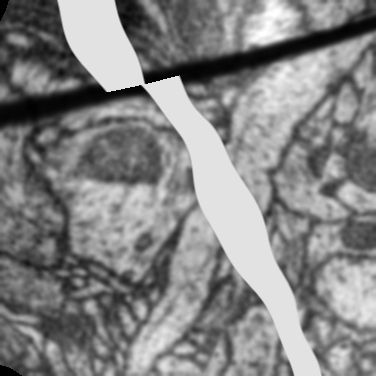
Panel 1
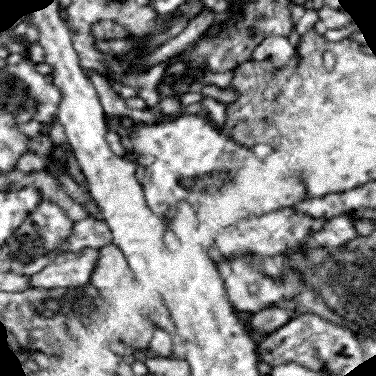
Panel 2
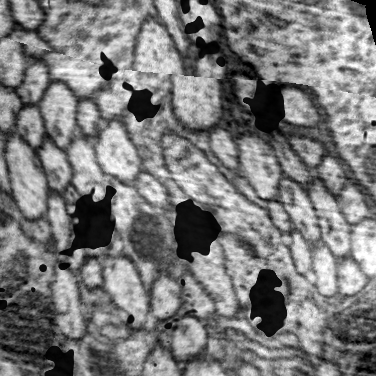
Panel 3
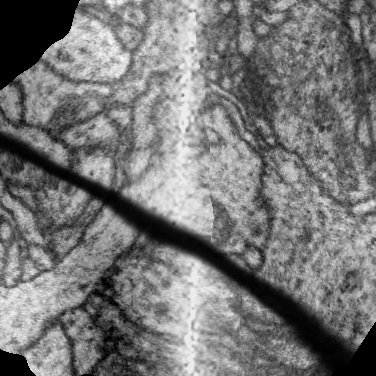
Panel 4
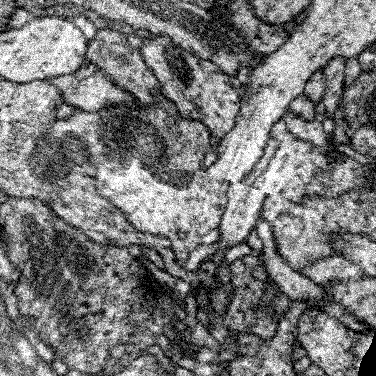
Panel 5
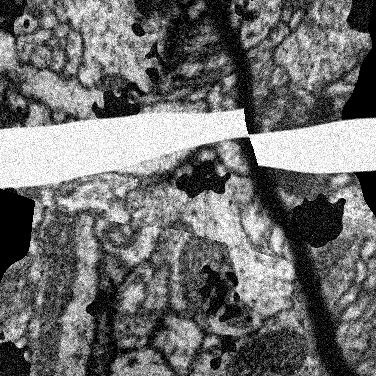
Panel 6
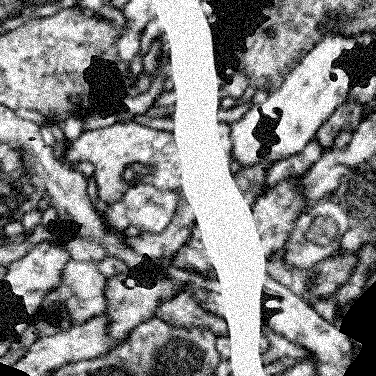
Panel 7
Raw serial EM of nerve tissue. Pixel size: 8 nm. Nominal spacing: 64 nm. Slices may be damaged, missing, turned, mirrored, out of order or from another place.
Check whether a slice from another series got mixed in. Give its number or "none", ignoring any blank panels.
3

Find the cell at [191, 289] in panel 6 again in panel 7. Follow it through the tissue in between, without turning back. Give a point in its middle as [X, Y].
[124, 153]

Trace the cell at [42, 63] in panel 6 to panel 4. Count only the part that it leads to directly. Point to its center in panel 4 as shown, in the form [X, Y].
[30, 270]

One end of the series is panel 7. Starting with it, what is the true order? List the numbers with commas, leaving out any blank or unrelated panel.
7, 2, 1, 4, 5, 6

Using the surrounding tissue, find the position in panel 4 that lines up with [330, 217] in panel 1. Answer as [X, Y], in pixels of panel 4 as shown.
[102, 125]

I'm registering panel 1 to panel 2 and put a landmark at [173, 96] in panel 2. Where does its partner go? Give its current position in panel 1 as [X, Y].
[83, 281]

